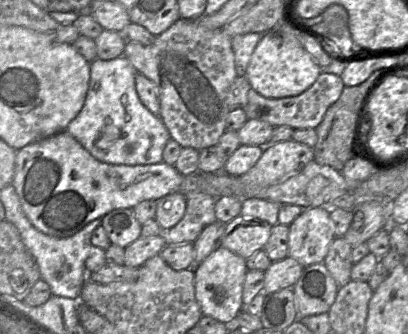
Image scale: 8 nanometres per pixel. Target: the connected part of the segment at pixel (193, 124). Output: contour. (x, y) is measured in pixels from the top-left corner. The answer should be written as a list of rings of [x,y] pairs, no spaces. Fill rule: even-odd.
[[[179,18],[156,36],[151,45],[126,41],[123,56],[137,73],[155,84],[160,103],[159,117],[170,139],[182,148],[191,147],[199,151],[215,146],[226,131],[230,112],[226,96],[237,77],[231,38],[223,29],[211,30],[195,20]]]

